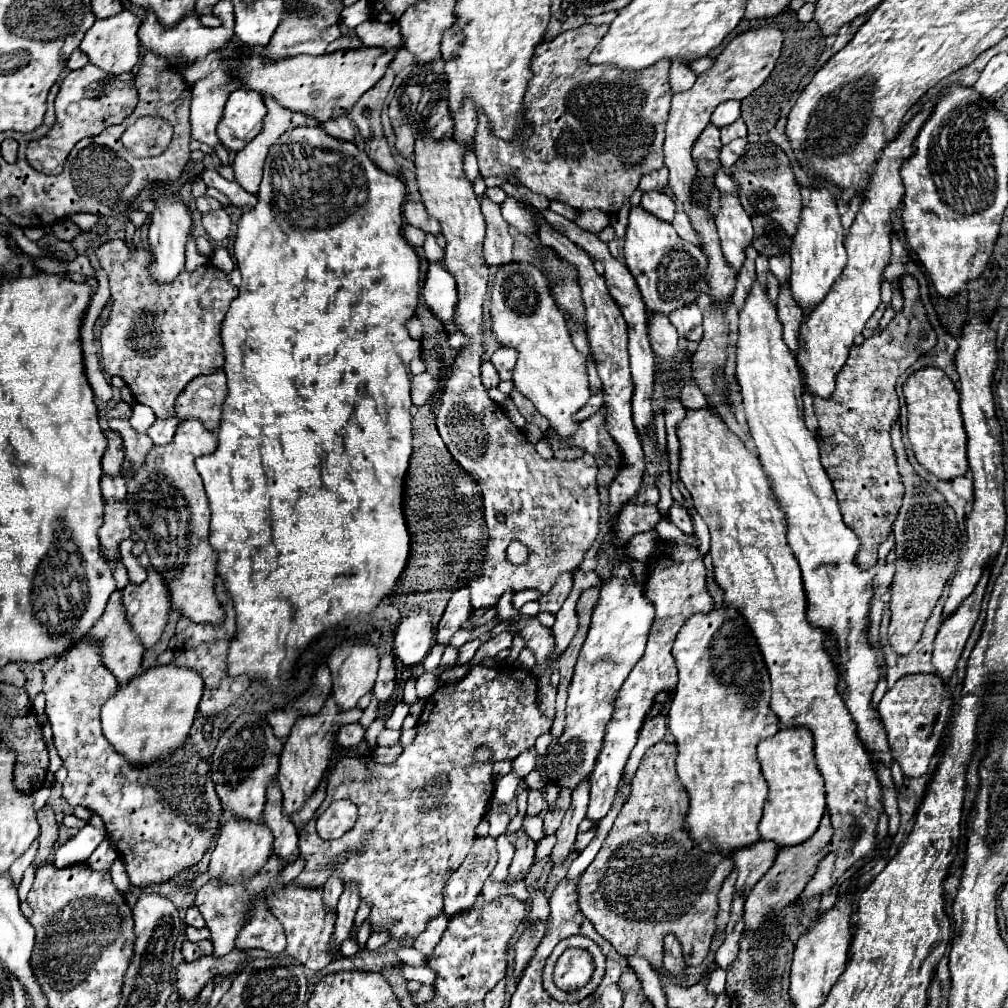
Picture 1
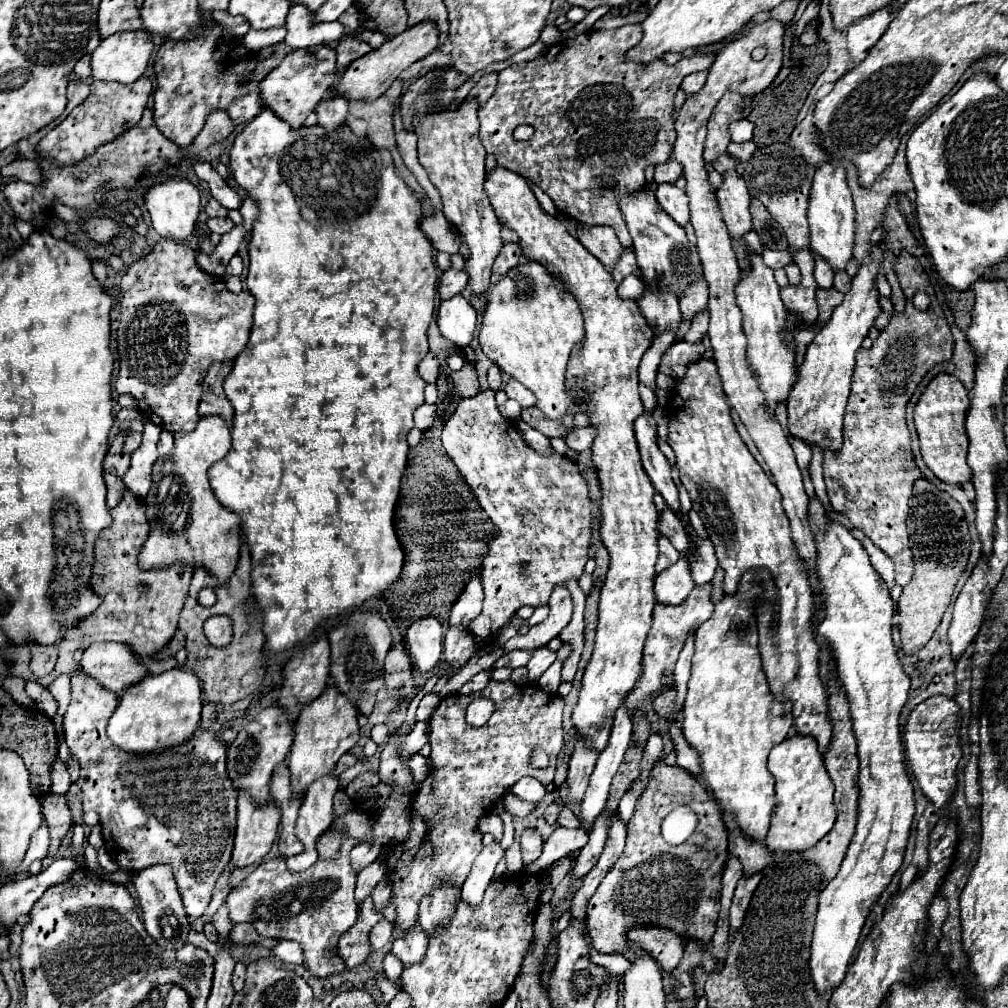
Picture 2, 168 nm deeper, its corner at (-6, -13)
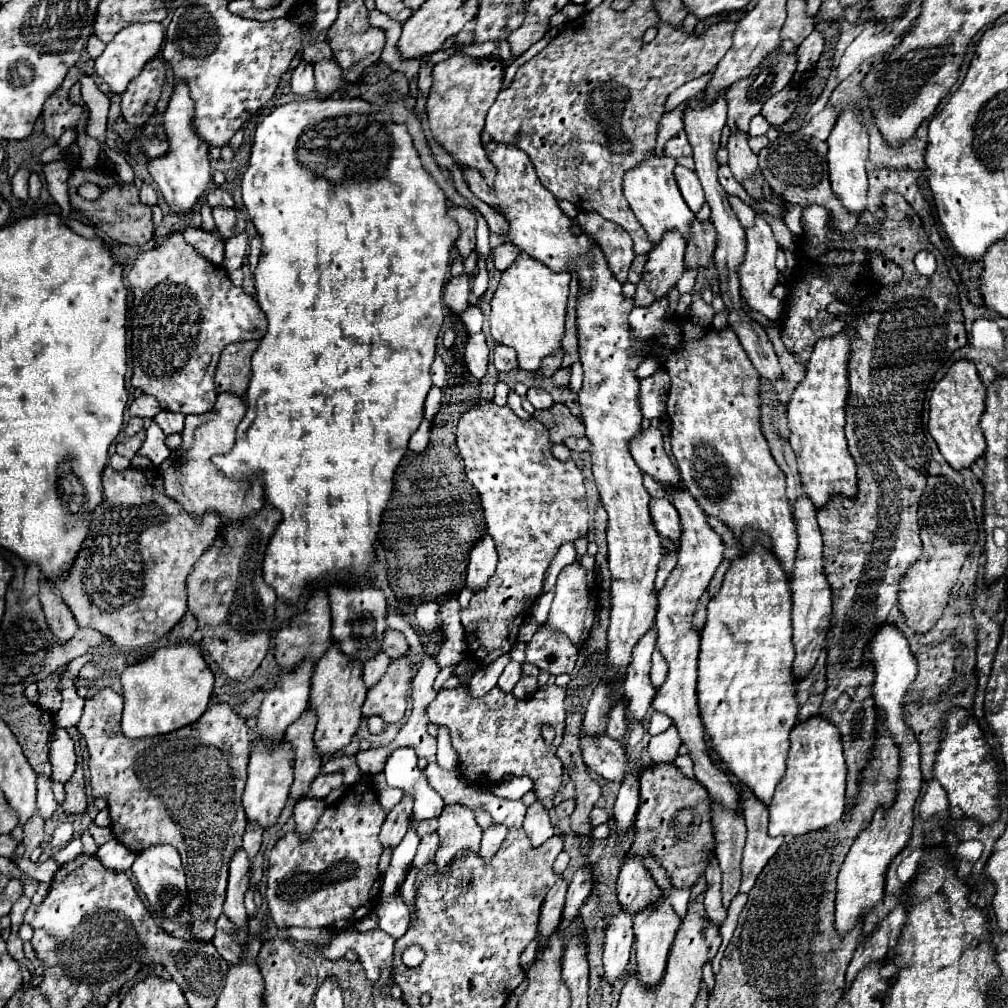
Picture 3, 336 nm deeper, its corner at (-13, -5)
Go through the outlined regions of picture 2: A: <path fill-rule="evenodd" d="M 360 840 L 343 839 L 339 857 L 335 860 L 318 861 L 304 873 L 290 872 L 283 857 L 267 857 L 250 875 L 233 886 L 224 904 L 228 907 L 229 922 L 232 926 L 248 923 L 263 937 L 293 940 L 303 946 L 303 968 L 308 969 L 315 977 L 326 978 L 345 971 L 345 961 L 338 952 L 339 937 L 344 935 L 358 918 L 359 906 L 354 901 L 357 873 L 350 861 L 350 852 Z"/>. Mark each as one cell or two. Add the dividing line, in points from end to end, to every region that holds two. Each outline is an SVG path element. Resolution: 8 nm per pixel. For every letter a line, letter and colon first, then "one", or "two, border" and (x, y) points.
A: one

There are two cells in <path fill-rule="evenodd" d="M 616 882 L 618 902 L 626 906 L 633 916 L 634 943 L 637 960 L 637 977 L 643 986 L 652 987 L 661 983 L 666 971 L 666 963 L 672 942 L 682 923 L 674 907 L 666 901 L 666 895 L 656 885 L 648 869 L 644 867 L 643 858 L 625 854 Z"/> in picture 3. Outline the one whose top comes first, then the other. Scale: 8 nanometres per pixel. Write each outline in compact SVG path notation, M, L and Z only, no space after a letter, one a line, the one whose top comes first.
M629 854L623 856L616 882L616 893L618 902L626 906L627 911L633 916L644 907L660 900L661 890L644 867L643 858Z
M660 894L660 900L644 907L633 915L633 932L637 960L637 977L643 986L652 987L661 983L661 979L666 971L666 963L672 942L676 936L682 919L674 910L674 907L666 901L666 895Z

